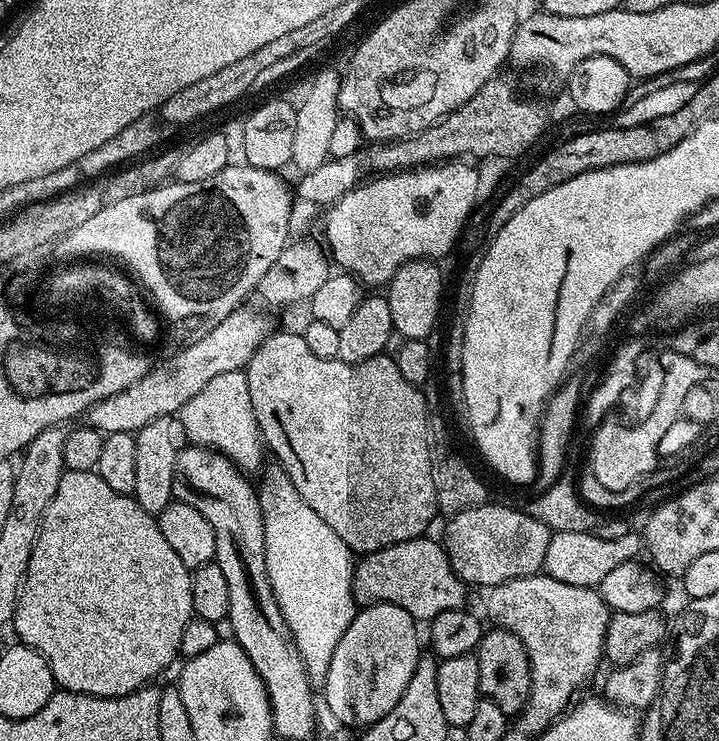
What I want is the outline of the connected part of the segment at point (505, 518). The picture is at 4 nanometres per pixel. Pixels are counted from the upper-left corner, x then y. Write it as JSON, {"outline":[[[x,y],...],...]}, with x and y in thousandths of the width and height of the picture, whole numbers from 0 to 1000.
{"outline":[[[675,677],[662,686],[643,687],[622,704],[615,722],[618,746],[647,789],[669,788],[669,795],[677,796],[715,780],[744,777],[755,768],[759,737],[765,737],[769,717],[733,688],[722,691],[701,680]]]}

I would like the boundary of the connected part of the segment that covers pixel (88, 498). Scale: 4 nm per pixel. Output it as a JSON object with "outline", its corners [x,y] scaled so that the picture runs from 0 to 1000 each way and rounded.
{"outline":[[[90,636],[81,650],[81,667],[75,667],[75,672],[70,677],[70,683],[61,695],[61,703],[56,711],[53,721],[53,731],[47,737],[47,748],[42,748],[42,758],[39,768],[33,776],[33,788],[28,792],[28,806],[22,814],[22,829],[19,833],[19,849],[25,857],[26,868],[38,869],[40,874],[46,874],[49,880],[57,880],[67,891],[70,904],[75,910],[79,924],[90,934],[113,934],[121,939],[174,939],[186,931],[210,924],[211,918],[221,907],[228,907],[239,896],[239,889],[250,885],[250,868],[253,866],[253,850],[259,850],[259,839],[267,835],[270,827],[267,825],[267,772],[256,760],[253,753],[248,753],[248,748],[242,748],[242,741],[236,738],[236,731],[231,731],[231,726],[225,722],[225,715],[220,706],[218,698],[213,692],[197,688],[197,683],[192,683],[192,677],[184,669],[171,669],[159,661],[153,661],[153,656],[147,656],[147,650],[142,650],[142,645],[135,637],[96,637]]]}

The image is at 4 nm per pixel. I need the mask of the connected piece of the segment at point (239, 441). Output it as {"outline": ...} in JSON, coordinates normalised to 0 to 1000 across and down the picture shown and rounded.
{"outline":[[[338,501],[303,505],[253,548],[248,559],[260,598],[281,605],[298,605],[327,623],[341,640],[360,638],[369,625],[370,601],[362,587],[362,576],[348,543],[348,521]]]}

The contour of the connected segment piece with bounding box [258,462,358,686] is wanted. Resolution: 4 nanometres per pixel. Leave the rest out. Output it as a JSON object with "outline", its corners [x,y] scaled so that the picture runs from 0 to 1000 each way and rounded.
{"outline":[[[374,625],[366,642],[359,668],[370,721],[370,775],[428,900],[428,915],[445,926],[459,904],[459,888],[465,888],[465,877],[476,866],[476,856],[481,856],[498,825],[490,804],[492,746],[426,683],[420,667],[409,661],[409,650],[388,626]]]}

